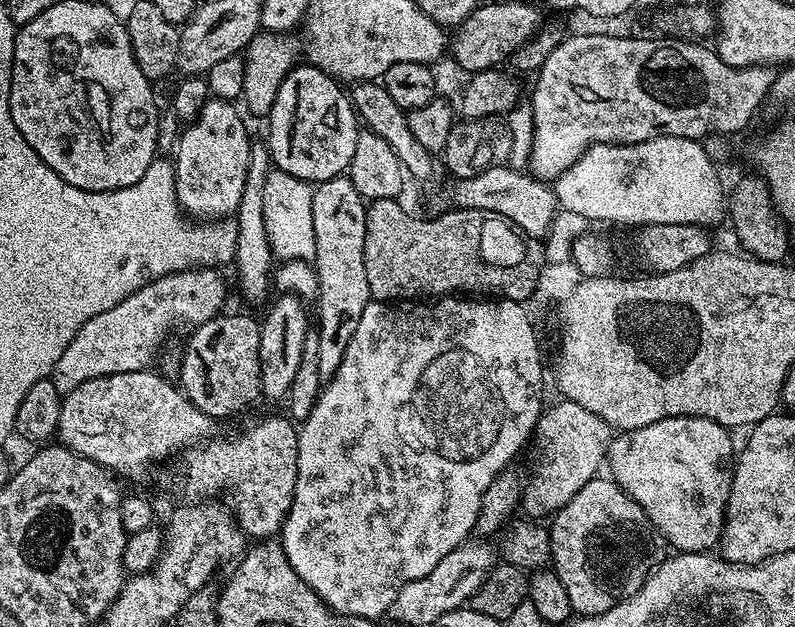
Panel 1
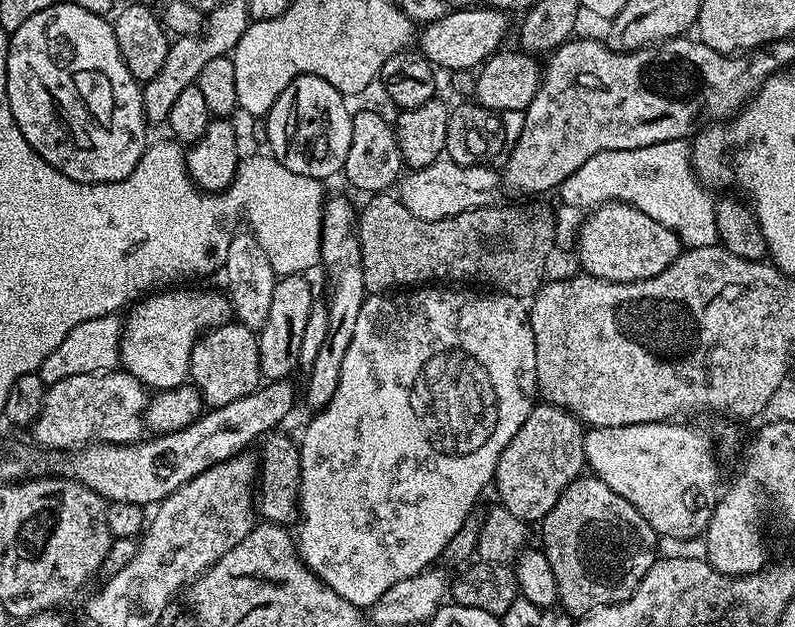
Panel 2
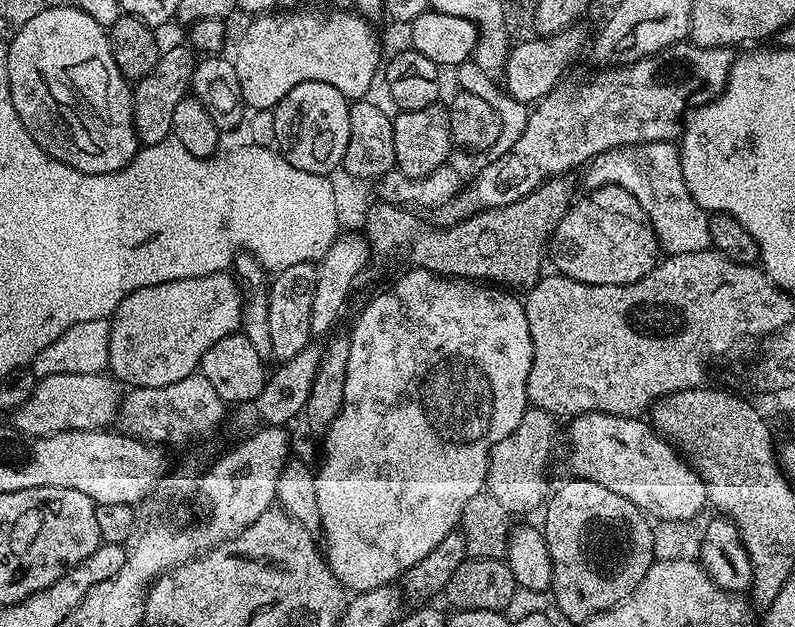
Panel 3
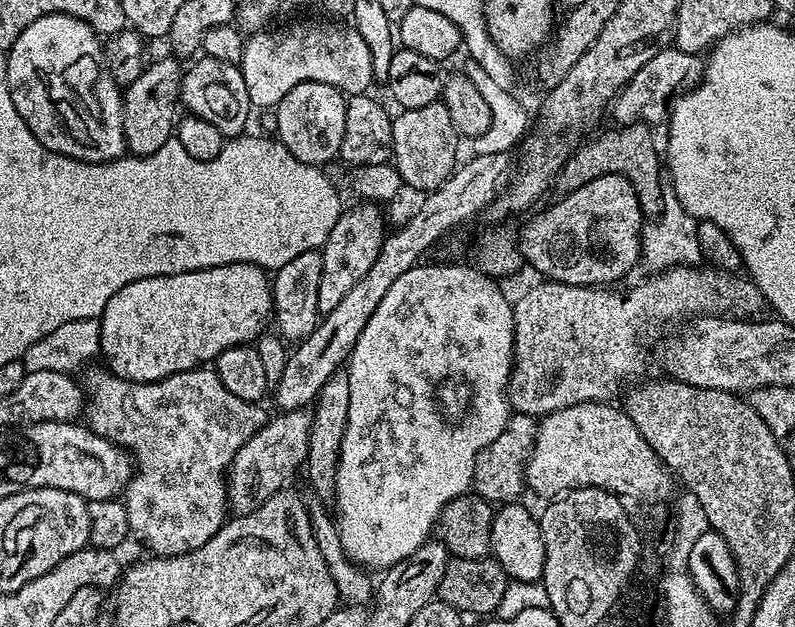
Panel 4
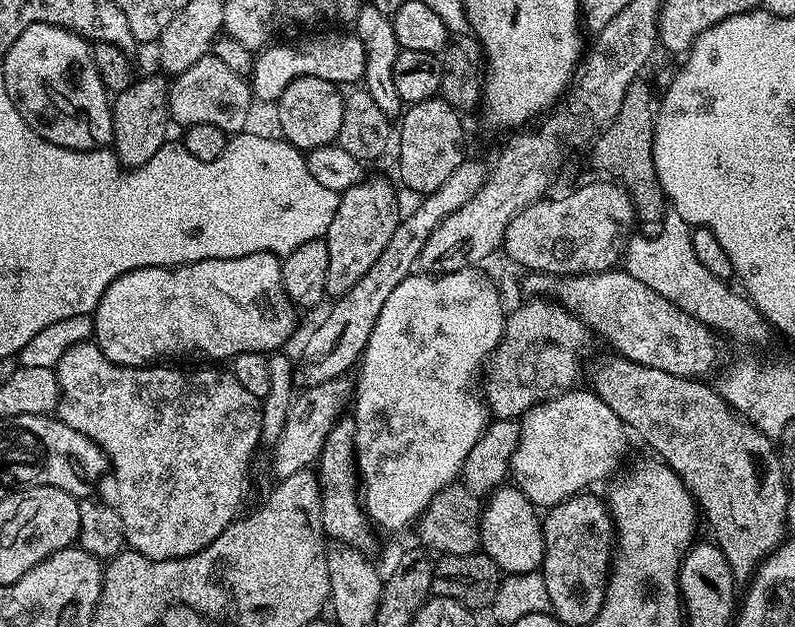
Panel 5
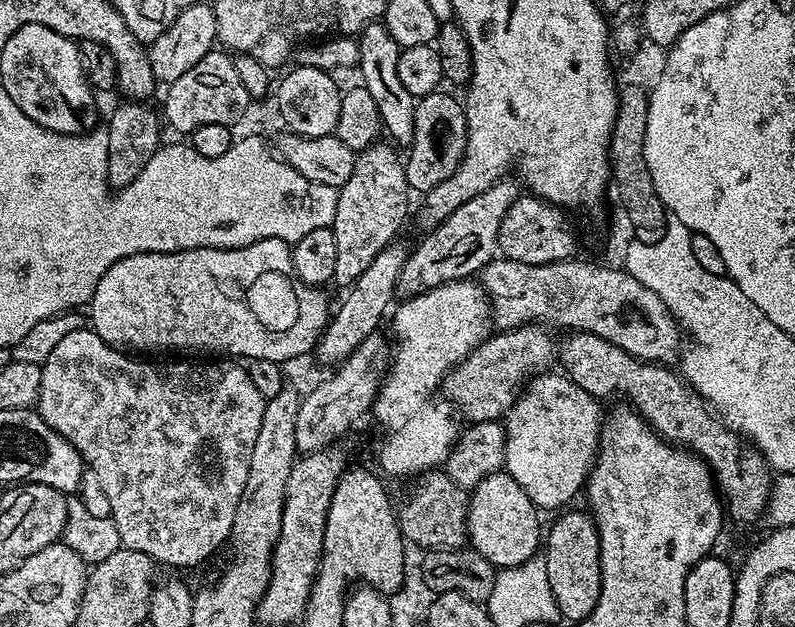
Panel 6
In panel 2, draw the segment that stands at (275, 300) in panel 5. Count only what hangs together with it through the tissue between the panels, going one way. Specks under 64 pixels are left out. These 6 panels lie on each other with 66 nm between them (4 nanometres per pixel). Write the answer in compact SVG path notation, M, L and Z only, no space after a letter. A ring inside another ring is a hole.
M160 290L141 299L122 324L120 364L123 371L138 378L149 390L171 392L181 387L189 379L190 354L197 340L203 333L230 320L229 297L223 291L176 291L180 290Z

